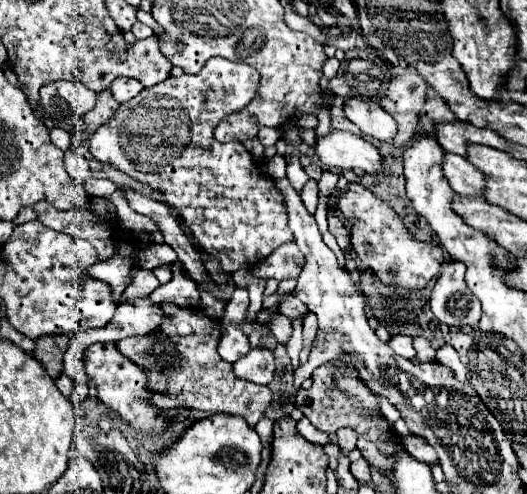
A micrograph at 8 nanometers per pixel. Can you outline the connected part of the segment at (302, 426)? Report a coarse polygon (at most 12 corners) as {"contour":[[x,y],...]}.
{"contour":[[305,416],[297,422],[298,432],[308,442],[326,444],[328,434],[314,428]]}

